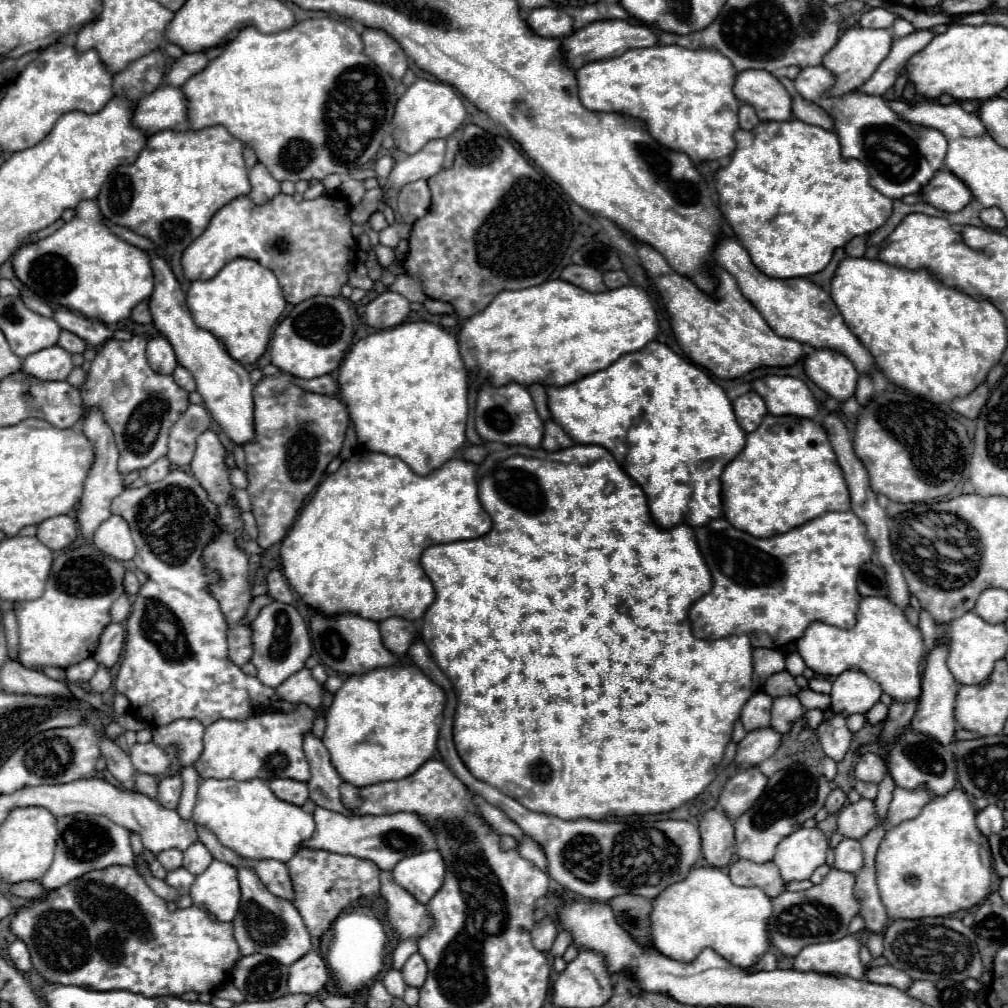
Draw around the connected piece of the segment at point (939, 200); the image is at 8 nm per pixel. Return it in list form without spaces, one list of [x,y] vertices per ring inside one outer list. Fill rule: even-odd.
[[[947,170],[935,172],[935,176],[929,180],[929,184],[925,184],[921,188],[921,198],[923,198],[923,202],[927,202],[943,212],[959,212],[973,200],[967,186],[955,174],[947,172]]]

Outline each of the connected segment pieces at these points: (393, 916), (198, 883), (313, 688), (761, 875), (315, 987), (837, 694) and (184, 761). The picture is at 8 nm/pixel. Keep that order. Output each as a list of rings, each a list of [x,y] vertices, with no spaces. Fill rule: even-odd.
[[[381,870],[381,896],[387,900],[387,916],[395,928],[397,938],[417,938],[425,928],[429,928],[431,920],[425,912],[425,904],[413,900],[409,892],[395,884],[391,872]]]
[[[213,860],[203,874],[195,876],[189,896],[195,906],[207,908],[217,920],[231,922],[239,910],[241,898],[235,868]]]
[[[309,668],[299,670],[291,678],[287,678],[279,688],[277,694],[283,700],[289,700],[293,704],[307,704],[309,708],[315,710],[315,724],[313,724],[313,734],[317,738],[323,736],[325,732],[325,708],[323,708],[323,686],[311,676]]]
[[[737,860],[729,866],[729,878],[735,886],[757,886],[771,898],[785,890],[785,882],[775,862],[757,864],[751,860]]]
[[[311,950],[289,966],[289,992],[321,992],[329,980],[329,968],[317,950]]]
[[[843,672],[835,678],[831,690],[831,710],[841,716],[865,714],[881,698],[881,686],[863,672]]]
[[[183,718],[153,728],[153,742],[161,746],[177,744],[181,748],[181,766],[193,766],[203,752],[203,732],[205,726],[199,720]]]

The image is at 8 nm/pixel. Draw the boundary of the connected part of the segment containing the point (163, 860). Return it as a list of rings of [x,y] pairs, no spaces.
[[[171,848],[171,850],[159,852],[155,858],[157,858],[157,862],[159,862],[159,864],[161,864],[165,870],[173,870],[173,868],[179,868],[179,866],[181,866],[183,854],[181,854],[181,850]]]

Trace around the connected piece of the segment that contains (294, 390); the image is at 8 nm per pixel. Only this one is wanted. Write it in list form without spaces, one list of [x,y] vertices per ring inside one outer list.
[[[285,372],[263,376],[253,388],[253,398],[257,440],[243,448],[249,464],[247,492],[259,526],[259,544],[269,548],[283,540],[303,500],[317,488],[327,464],[339,454],[347,430],[347,410],[339,398],[307,392]]]

